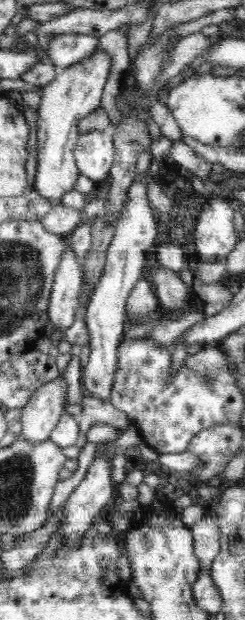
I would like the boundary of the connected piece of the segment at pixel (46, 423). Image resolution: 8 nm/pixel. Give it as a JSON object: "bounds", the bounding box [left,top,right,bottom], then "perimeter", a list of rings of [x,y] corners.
{"bounds":[21,377,67,443],"perimeter":[[[57,377],[39,387],[27,405],[22,408],[21,439],[42,443],[50,439],[51,433],[67,405],[67,382]]]}

